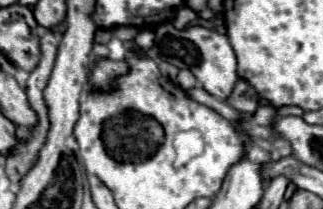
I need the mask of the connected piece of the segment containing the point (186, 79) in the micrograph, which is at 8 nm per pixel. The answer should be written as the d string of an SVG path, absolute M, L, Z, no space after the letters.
M179 70L179 74L177 74L175 82L177 82L183 90L191 90L191 88L195 88L195 84L197 84L195 76L193 76L191 72L183 72L183 70Z

